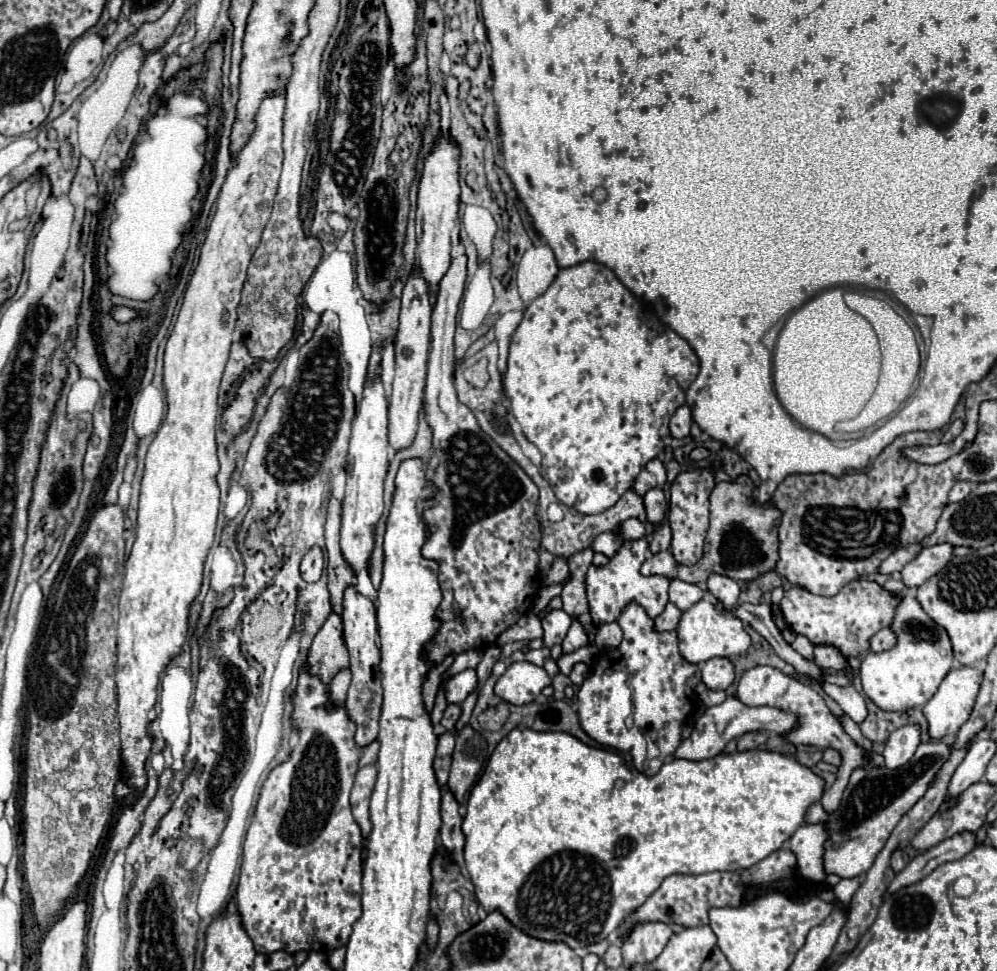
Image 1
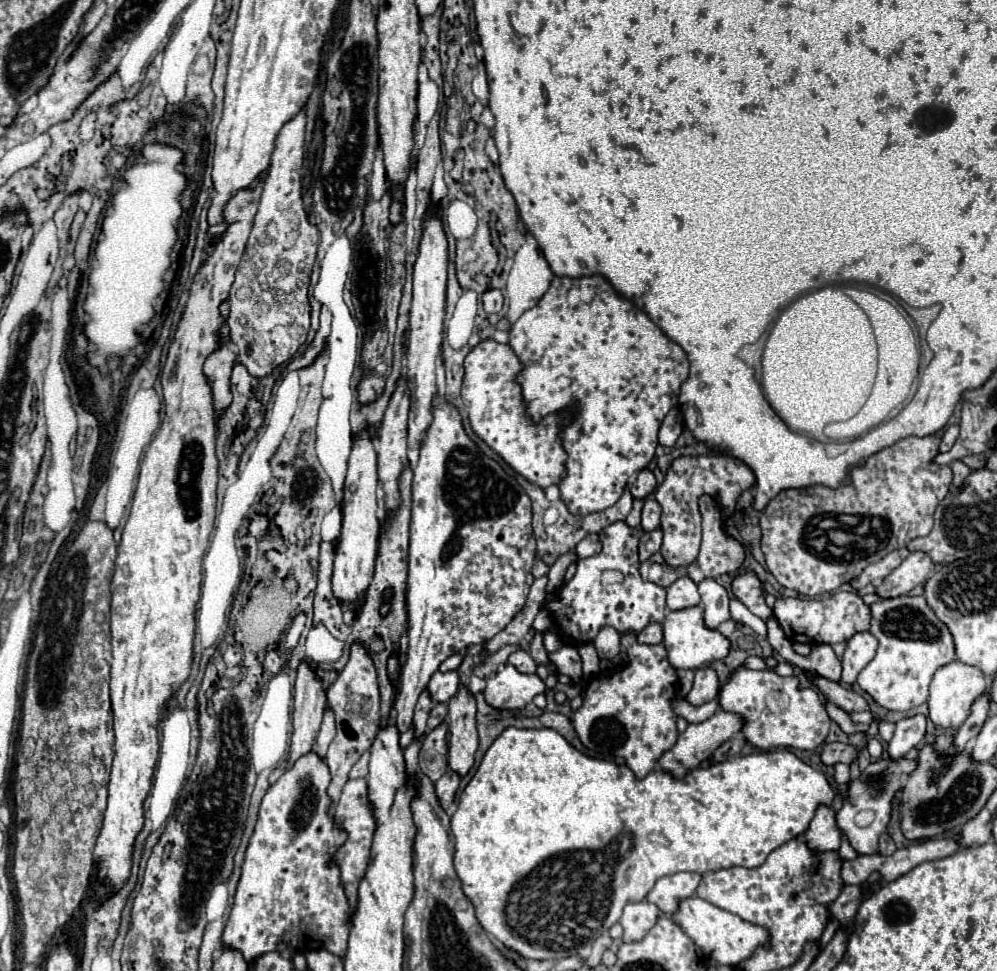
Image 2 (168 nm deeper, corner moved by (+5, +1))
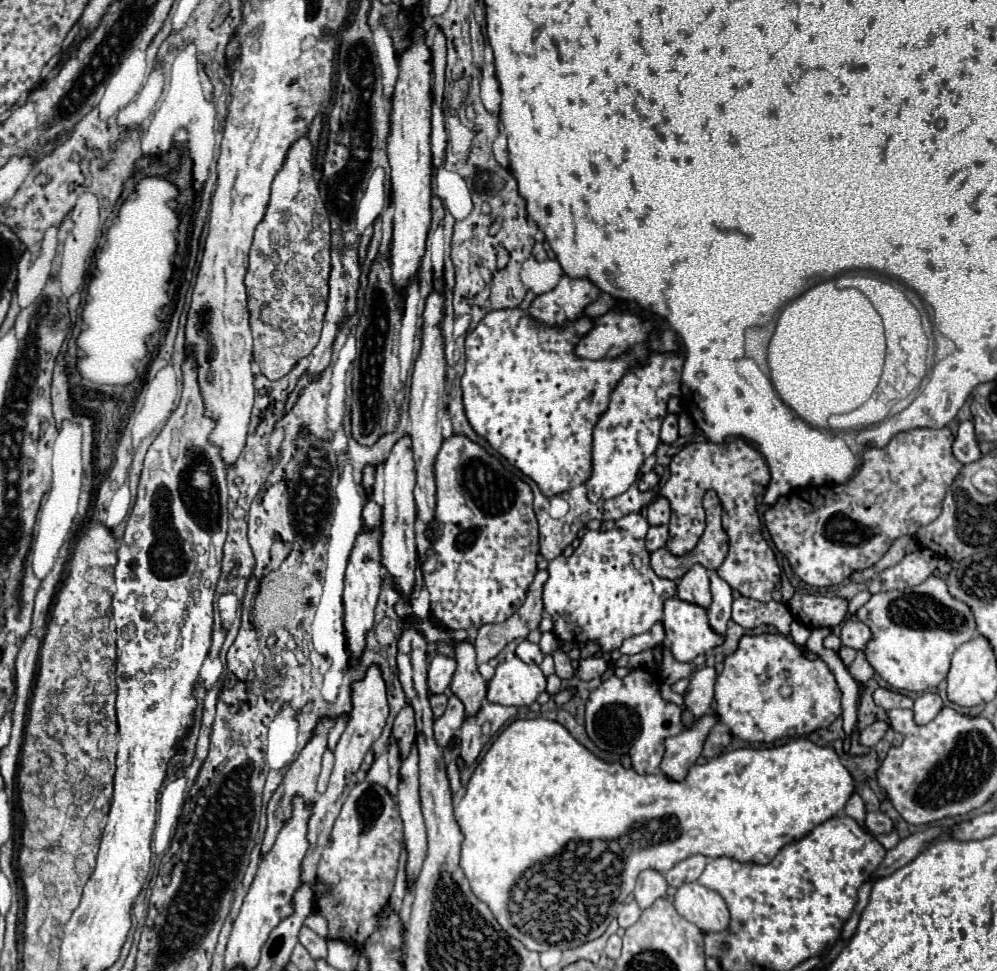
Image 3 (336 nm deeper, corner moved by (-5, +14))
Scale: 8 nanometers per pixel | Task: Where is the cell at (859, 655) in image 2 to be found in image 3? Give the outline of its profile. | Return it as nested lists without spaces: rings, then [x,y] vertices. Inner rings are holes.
[[[848,618],[842,622],[840,626],[840,640],[842,646],[850,646],[854,650],[864,650],[866,642],[872,638],[870,628],[866,628],[866,624],[862,624],[856,618]]]

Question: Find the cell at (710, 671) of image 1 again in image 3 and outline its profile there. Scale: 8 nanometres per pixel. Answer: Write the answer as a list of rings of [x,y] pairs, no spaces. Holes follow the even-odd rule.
[[[706,666],[694,672],[694,676],[690,678],[690,686],[684,692],[684,710],[682,710],[684,726],[690,726],[692,722],[700,720],[704,714],[712,712],[714,684],[716,684],[714,668]]]

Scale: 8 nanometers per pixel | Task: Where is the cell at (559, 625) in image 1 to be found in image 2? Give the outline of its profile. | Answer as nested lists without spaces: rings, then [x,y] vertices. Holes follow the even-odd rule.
[[[536,633],[536,635],[534,635],[534,641],[532,641],[532,645],[530,645],[530,655],[532,655],[532,659],[534,659],[536,663],[548,663],[548,661],[550,661],[550,659],[548,659],[548,653],[546,653],[546,649],[544,649],[542,637],[544,637],[544,633]]]

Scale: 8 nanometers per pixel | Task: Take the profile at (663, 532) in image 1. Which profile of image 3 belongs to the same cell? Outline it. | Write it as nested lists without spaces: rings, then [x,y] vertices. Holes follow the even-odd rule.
[[[652,526],[648,530],[648,536],[646,536],[646,548],[648,552],[654,552],[658,548],[662,548],[668,540],[668,526]]]

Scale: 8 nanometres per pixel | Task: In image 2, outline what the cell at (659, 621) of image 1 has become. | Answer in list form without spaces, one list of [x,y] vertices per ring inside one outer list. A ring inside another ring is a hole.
[[[660,623],[646,625],[646,627],[638,633],[638,643],[648,643],[648,645],[662,643],[662,625],[660,625]]]

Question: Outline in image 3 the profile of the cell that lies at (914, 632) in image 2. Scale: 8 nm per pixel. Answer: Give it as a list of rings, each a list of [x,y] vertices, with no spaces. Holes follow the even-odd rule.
[[[938,576],[918,586],[870,596],[856,618],[872,632],[864,650],[866,660],[890,686],[910,692],[934,690],[948,676],[954,650],[978,634],[970,606],[950,596],[946,582]]]

